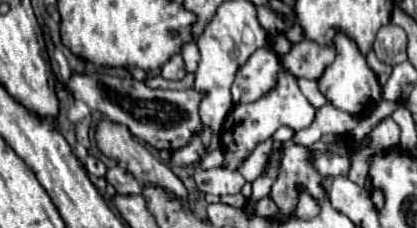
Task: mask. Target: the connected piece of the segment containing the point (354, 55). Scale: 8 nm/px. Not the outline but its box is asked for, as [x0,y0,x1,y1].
[318,31,382,117]

